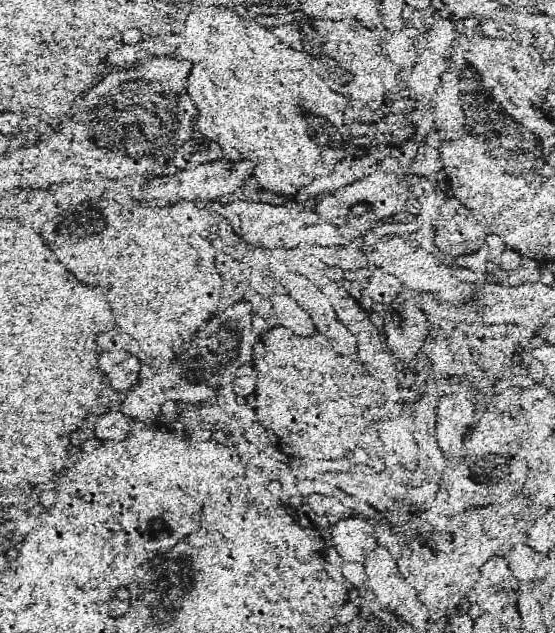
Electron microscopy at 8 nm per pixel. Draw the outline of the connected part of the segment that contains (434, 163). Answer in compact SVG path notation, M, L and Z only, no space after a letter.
M433 132L425 140L423 148L417 152L415 166L413 166L413 170L417 170L417 174L429 176L435 170L443 168L443 160L441 160L441 154L439 154L439 144L441 144L441 134L437 134L437 132Z

